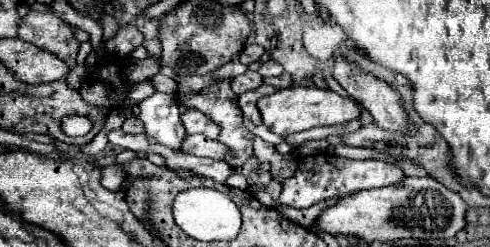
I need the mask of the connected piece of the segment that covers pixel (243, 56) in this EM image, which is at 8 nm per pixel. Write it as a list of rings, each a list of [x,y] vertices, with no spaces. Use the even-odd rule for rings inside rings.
[[[250,43],[250,45],[246,45],[244,47],[244,51],[240,53],[240,63],[244,63],[244,65],[250,65],[250,63],[256,63],[260,57],[264,55],[264,47],[262,45],[258,45],[258,43]]]

